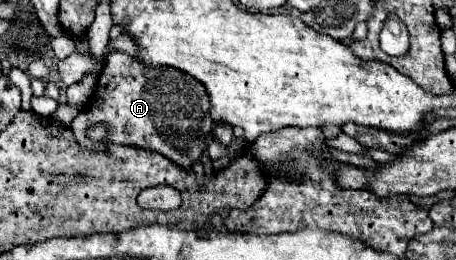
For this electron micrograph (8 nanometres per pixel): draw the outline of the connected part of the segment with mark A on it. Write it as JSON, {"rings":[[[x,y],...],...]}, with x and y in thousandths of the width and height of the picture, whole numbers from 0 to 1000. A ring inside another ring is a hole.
{"rings":[[[252,188],[235,212],[217,304],[221,319],[213,312],[200,412],[186,412],[151,481],[182,573],[204,573],[200,542],[186,527],[186,496],[226,465],[239,481],[239,535],[248,550],[344,581],[401,658],[419,658],[423,627],[441,619],[471,481],[458,435],[458,365],[441,312],[384,258],[336,265]]]}

